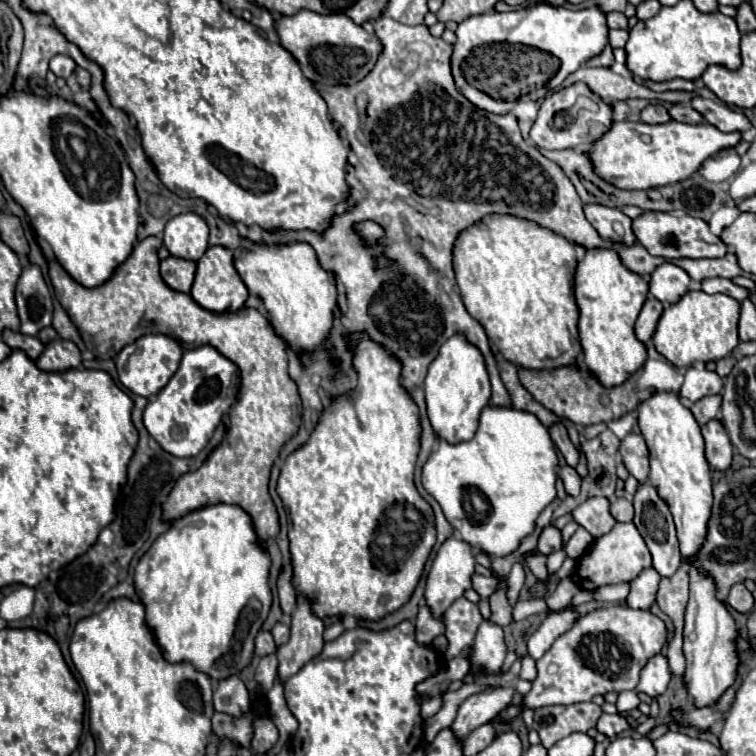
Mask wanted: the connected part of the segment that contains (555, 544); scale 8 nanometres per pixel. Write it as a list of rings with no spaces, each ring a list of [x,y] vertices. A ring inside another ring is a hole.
[[[546,525],[538,537],[538,551],[544,555],[550,555],[552,551],[562,549],[562,531],[556,525]]]

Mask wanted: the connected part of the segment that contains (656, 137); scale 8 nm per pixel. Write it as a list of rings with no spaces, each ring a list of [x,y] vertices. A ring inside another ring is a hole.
[[[612,121],[610,131],[606,131],[596,143],[592,143],[592,149],[586,155],[588,159],[592,159],[592,167],[596,175],[600,175],[600,179],[604,179],[606,183],[612,183],[614,187],[620,189],[654,189],[692,177],[698,171],[698,167],[704,163],[704,159],[712,157],[720,149],[738,145],[738,141],[740,141],[738,133],[724,133],[710,123],[688,125],[688,123],[668,121],[662,125],[648,125],[642,121]]]

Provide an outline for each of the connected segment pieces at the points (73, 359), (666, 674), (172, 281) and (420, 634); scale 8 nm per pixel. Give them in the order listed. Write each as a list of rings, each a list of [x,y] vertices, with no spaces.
[[[56,339],[46,345],[44,353],[38,357],[36,365],[42,371],[68,371],[80,367],[80,351],[72,341]]]
[[[656,655],[648,661],[648,665],[642,669],[640,683],[636,687],[638,693],[646,693],[650,697],[658,697],[666,691],[670,683],[670,671],[668,671],[668,661],[664,655]]]
[[[168,257],[168,259],[160,261],[160,275],[162,275],[164,283],[174,291],[190,293],[194,273],[196,273],[194,261],[186,261],[186,259],[178,259],[178,257]]]
[[[420,607],[414,623],[416,623],[416,641],[424,643],[424,647],[432,645],[432,639],[444,633],[444,623],[440,619],[434,619],[428,607]]]

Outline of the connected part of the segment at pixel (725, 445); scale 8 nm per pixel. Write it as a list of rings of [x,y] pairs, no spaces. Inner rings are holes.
[[[712,419],[702,427],[702,435],[706,441],[706,459],[712,469],[728,469],[732,461],[732,443],[728,439],[726,427],[720,419]]]

